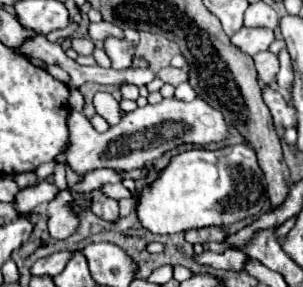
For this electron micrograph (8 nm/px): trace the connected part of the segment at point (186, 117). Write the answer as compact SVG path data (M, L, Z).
M164 98L160 104L146 104L144 108L126 112L117 125L102 134L94 130L91 122L81 112L70 112L67 124L72 146L68 150L66 162L78 174L86 174L96 168L118 168L130 172L140 168L148 160L160 158L166 150L172 150L180 144L206 146L228 136L228 124L222 112L208 106L200 98L192 102Z

